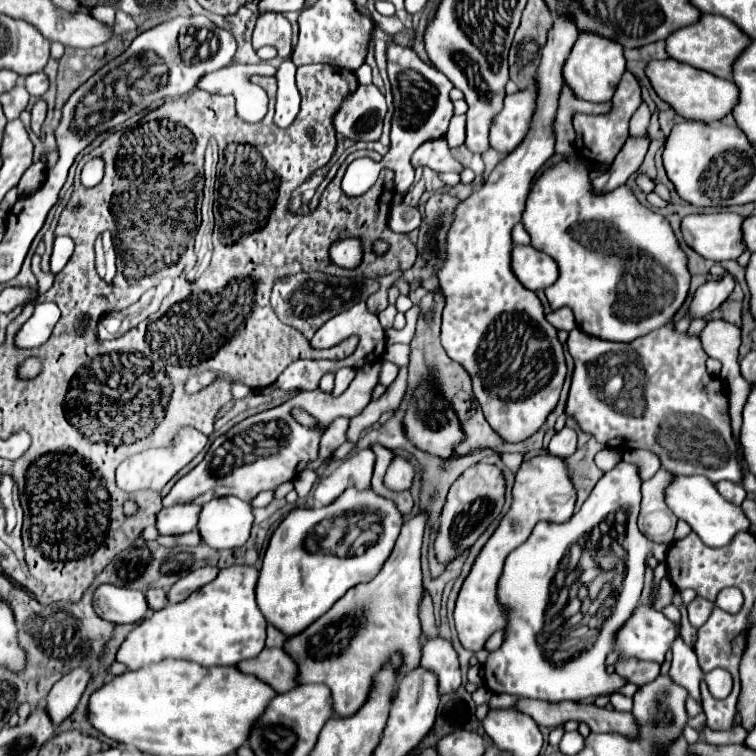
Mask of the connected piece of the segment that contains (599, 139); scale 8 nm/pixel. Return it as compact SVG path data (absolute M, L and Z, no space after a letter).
M625 72L615 98L613 98L613 106L607 114L599 114L599 116L591 116L591 114L577 114L573 116L573 128L575 128L575 152L581 158L587 158L591 162L597 164L611 164L615 160L615 156L619 154L619 150L623 148L627 136L629 136L629 120L635 114L635 110L643 104L643 96L641 96L641 86L637 84L637 80L633 78L633 74Z

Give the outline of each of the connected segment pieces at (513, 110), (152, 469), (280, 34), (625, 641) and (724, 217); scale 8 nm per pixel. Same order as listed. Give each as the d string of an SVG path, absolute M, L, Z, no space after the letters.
M533 86L505 96L503 110L493 118L489 146L501 154L509 154L521 144L533 116Z
M181 428L175 434L175 438L173 438L173 442L169 446L151 448L151 450L133 454L127 460L123 460L117 466L117 486L121 490L125 490L125 492L137 492L137 490L143 490L143 488L153 488L153 490L161 492L163 486L205 448L205 444L207 444L207 436L205 434L201 434L195 428Z
M265 14L257 18L253 30L253 48L273 46L277 56L285 58L291 52L291 24L283 14Z
M641 606L617 634L617 650L621 658L637 656L661 664L673 640L679 636L679 626L667 620L659 610Z
M733 212L689 214L681 220L681 234L685 244L707 260L737 260L745 252L741 220Z

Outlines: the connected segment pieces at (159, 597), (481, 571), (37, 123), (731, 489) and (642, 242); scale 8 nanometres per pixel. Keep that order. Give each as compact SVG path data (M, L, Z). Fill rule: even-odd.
M163 588L147 590L147 592L145 592L145 600L147 600L147 606L149 606L151 612L161 610L161 608L167 604L167 600L165 600L165 590L163 590Z
M541 454L541 456L533 456L533 458L525 460L519 466L519 470L515 474L515 484L513 484L511 508L501 518L497 530L485 542L479 556L475 558L473 568L471 568L469 576L463 580L463 586L461 586L457 602L455 602L453 618L455 618L455 628L457 628L463 648L467 648L471 652L483 650L485 640L495 630L501 630L505 626L505 614L503 614L503 608L497 606L497 596L495 596L497 580L501 576L505 556L529 538L529 534L537 522L541 522L541 520L567 522L573 516L575 500L577 500L577 494L575 494L571 478L569 478L565 458L559 458L553 454Z
M39 98L39 100L33 104L33 108L31 108L31 130L33 130L35 134L41 130L41 124L43 124L43 120L45 120L45 116L47 116L47 102Z
M723 480L723 482L717 482L715 488L719 490L719 494L721 494L727 502L731 502L731 504L735 504L735 506L739 506L739 504L745 500L745 490L743 490L741 484L729 484L727 480Z
M569 154L561 162L547 168L531 186L521 222L531 236L531 246L551 256L559 266L557 282L545 290L549 306L553 310L569 306L575 314L577 326L583 332L605 340L631 342L669 324L681 304L687 300L687 256L681 250L669 222L661 214L655 214L639 204L627 186L619 186L605 196L593 194L589 172L577 154Z

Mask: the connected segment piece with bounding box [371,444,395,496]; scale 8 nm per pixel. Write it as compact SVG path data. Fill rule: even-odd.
M371 444L371 450L373 450L373 452L375 452L375 456L377 456L371 486L373 486L373 490L375 490L375 492L379 492L381 496L387 496L387 494L385 494L385 492L387 492L387 488L385 488L385 484L383 484L383 478L385 478L385 472L387 472L389 464L391 464L391 462L393 462L393 458L395 458L395 454L393 454L389 448L381 446L381 444Z

